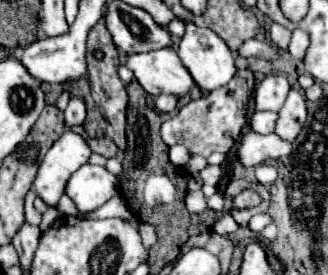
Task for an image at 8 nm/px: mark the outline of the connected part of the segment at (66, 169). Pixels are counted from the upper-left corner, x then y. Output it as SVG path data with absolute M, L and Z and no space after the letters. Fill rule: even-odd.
M66 129L64 135L52 145L52 149L46 153L44 161L38 167L38 175L34 181L36 195L48 207L56 207L60 197L64 195L66 181L76 169L88 163L90 153L92 151L86 145L86 141L74 131Z

